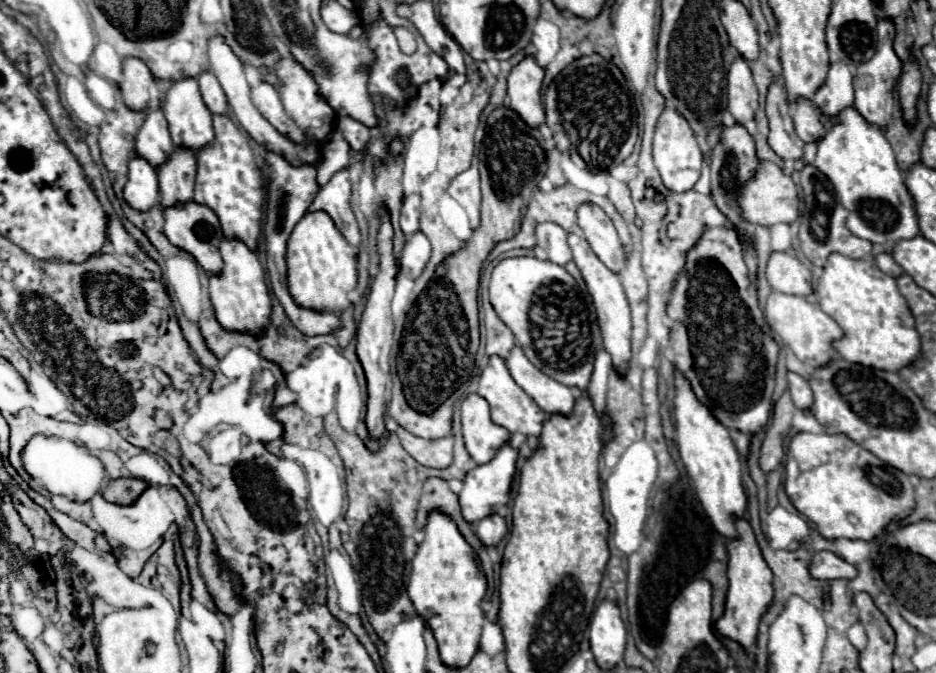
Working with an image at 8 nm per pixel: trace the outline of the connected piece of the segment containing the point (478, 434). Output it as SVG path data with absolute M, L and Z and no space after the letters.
M476 393L462 401L460 417L466 449L478 465L490 461L500 445L510 439L510 433L490 419L488 401Z

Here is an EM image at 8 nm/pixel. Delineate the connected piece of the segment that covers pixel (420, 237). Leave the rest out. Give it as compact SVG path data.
M416 231L406 237L402 255L400 255L400 273L416 279L424 271L430 259L430 241L422 231Z

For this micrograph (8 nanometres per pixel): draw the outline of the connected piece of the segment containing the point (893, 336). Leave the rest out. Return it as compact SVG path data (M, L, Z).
M832 253L826 261L824 273L816 287L818 303L844 331L832 345L840 357L874 369L898 371L902 365L910 365L920 353L920 337L914 329L914 317L906 305L906 299L896 287L896 279L882 273L874 265L874 257L848 259L840 253Z

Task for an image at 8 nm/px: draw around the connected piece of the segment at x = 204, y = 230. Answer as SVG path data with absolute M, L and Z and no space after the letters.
M186 201L186 203L172 205L172 207L164 207L164 233L170 239L170 243L194 255L194 259L206 271L212 271L212 273L220 271L222 257L218 251L218 243L222 239L222 227L220 227L216 213L210 207L200 205L196 201Z

